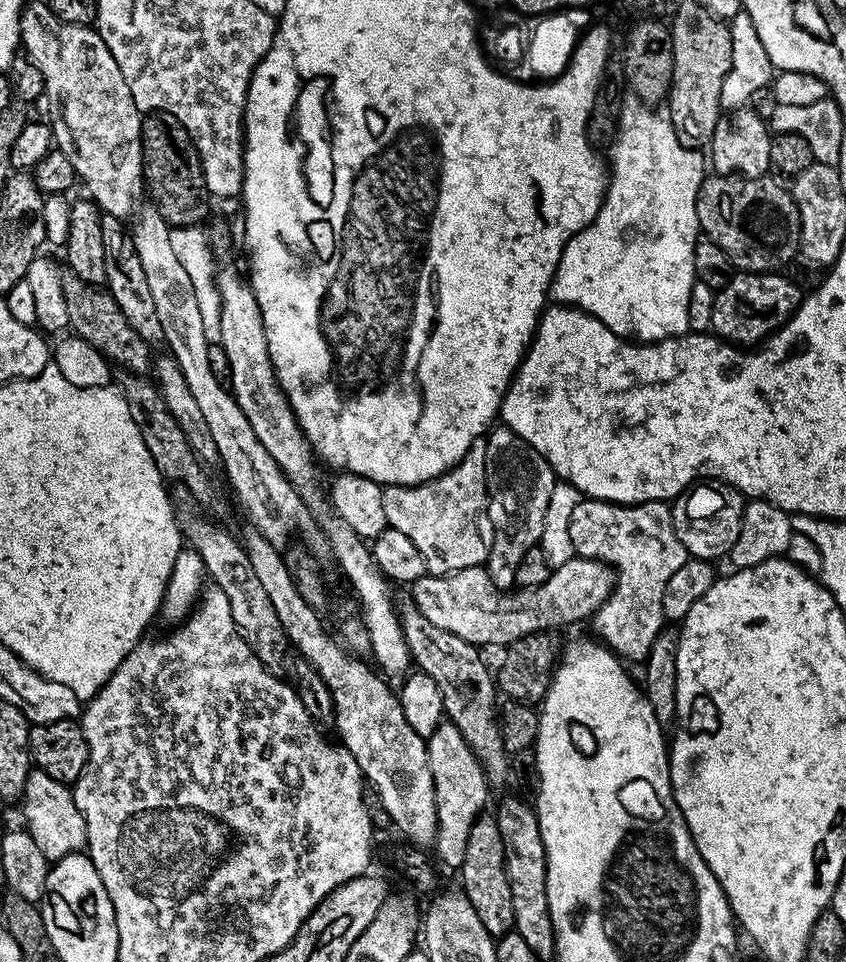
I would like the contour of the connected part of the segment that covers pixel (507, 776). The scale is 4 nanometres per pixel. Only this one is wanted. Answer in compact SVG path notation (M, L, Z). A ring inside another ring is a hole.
M411 597L399 599L398 611L413 665L423 675L434 679L442 694L445 717L459 730L480 760L489 787L493 791L502 789L512 778L511 759L504 748L504 737L499 725L498 704L496 708L498 686L493 673L491 670L489 672L479 654L479 647L449 631L434 627L425 620Z

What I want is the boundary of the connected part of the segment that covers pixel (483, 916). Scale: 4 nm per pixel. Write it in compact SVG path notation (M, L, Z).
M482 814L470 826L470 838L466 838L466 854L458 870L458 876L464 879L463 895L473 904L483 926L492 937L499 938L513 931L514 902L504 869L502 834L498 834L498 826L491 815Z

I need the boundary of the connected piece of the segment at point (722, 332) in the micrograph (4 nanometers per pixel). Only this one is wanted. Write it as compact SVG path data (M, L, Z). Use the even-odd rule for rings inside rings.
M740 272L716 292L711 331L722 340L737 346L756 346L777 332L800 307L799 286L784 274Z

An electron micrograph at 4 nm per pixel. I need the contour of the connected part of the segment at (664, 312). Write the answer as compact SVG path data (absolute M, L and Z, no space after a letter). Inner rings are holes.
M629 95L628 98L629 100L620 108L620 129L617 130L616 141L612 144L612 164L610 160L608 191L604 193L604 201L598 214L581 232L574 234L562 250L560 261L556 267L556 278L550 289L550 296L557 305L578 308L587 316L598 318L598 322L602 322L618 337L627 338L632 342L671 340L672 337L683 336L689 331L690 290L693 284L697 283L696 271L694 270L694 246L700 232L696 199L706 175L706 156L703 151L682 147L678 142L678 134L674 134L674 126L668 121L667 115L663 111L657 110L655 107L648 107L636 95Z

